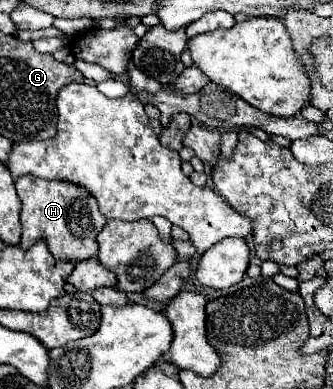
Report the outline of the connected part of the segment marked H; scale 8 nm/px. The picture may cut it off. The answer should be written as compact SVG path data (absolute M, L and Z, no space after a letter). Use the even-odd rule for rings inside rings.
M24 175L16 181L16 191L22 201L20 221L22 221L22 241L20 247L26 251L36 241L44 239L50 253L58 261L80 263L84 259L96 257L96 235L102 231L106 219L100 215L96 207L96 199L88 195L82 187L72 187L72 183L46 181L36 179L32 175Z

